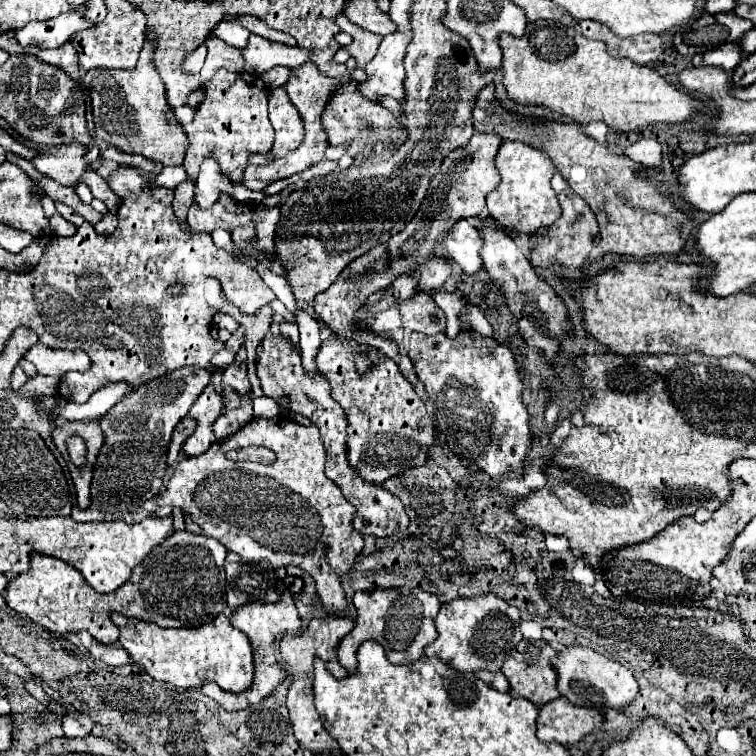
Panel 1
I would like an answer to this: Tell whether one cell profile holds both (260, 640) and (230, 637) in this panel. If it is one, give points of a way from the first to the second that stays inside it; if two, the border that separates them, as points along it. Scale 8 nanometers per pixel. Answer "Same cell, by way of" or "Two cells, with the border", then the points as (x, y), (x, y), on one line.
Two cells, with the border (240, 693), (245, 693), (249, 690), (253, 683), (253, 651), (246, 634), (242, 633), (241, 630), (237, 630), (229, 622), (227, 614)

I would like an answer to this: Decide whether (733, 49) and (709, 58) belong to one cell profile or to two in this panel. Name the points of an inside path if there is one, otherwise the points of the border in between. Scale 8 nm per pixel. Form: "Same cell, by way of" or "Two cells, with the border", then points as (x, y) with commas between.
Same cell, by way of (723, 57)

